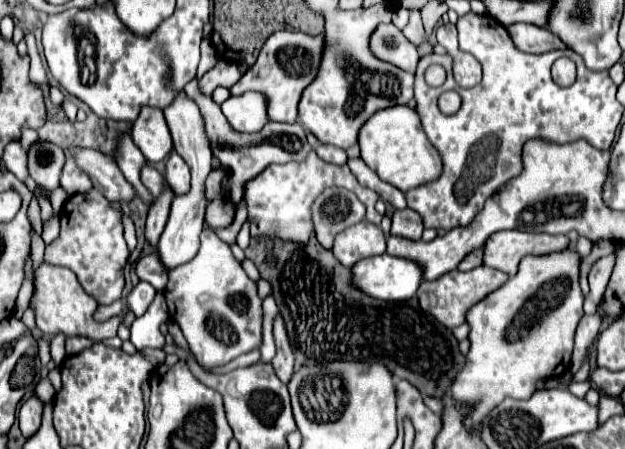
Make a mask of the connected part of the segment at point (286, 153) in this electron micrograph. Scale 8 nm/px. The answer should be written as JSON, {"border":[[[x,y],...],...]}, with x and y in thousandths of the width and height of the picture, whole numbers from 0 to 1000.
{"border":[[[314,176],[304,180],[298,194],[294,194],[298,212],[307,216],[330,274],[333,274],[333,296],[336,296],[336,314],[339,314],[339,341],[352,354],[352,363],[365,367],[371,376],[371,394],[368,394],[368,412],[365,412],[365,425],[368,425],[368,443],[374,452],[381,452],[390,434],[390,416],[397,403],[403,403],[410,390],[416,390],[432,363],[483,363],[490,359],[493,341],[499,336],[499,323],[486,310],[486,287],[480,274],[429,274],[419,292],[413,292],[410,301],[394,301],[394,296],[381,296],[368,283],[368,274],[362,269],[362,261],[355,256],[352,238],[346,229],[339,229],[336,216],[326,216],[320,212],[317,203],[317,185]]]}

